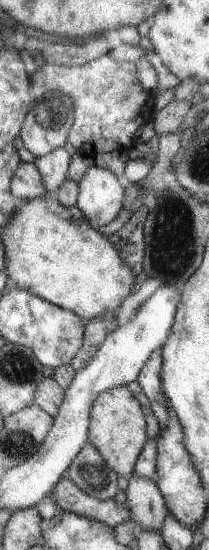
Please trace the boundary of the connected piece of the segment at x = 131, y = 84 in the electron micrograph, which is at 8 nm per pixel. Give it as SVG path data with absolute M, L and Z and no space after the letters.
M103 55L84 65L46 63L28 80L33 100L49 91L63 93L72 100L73 124L67 142L79 154L131 150L137 144L136 132L154 118L154 95L140 86L135 62L118 62Z

